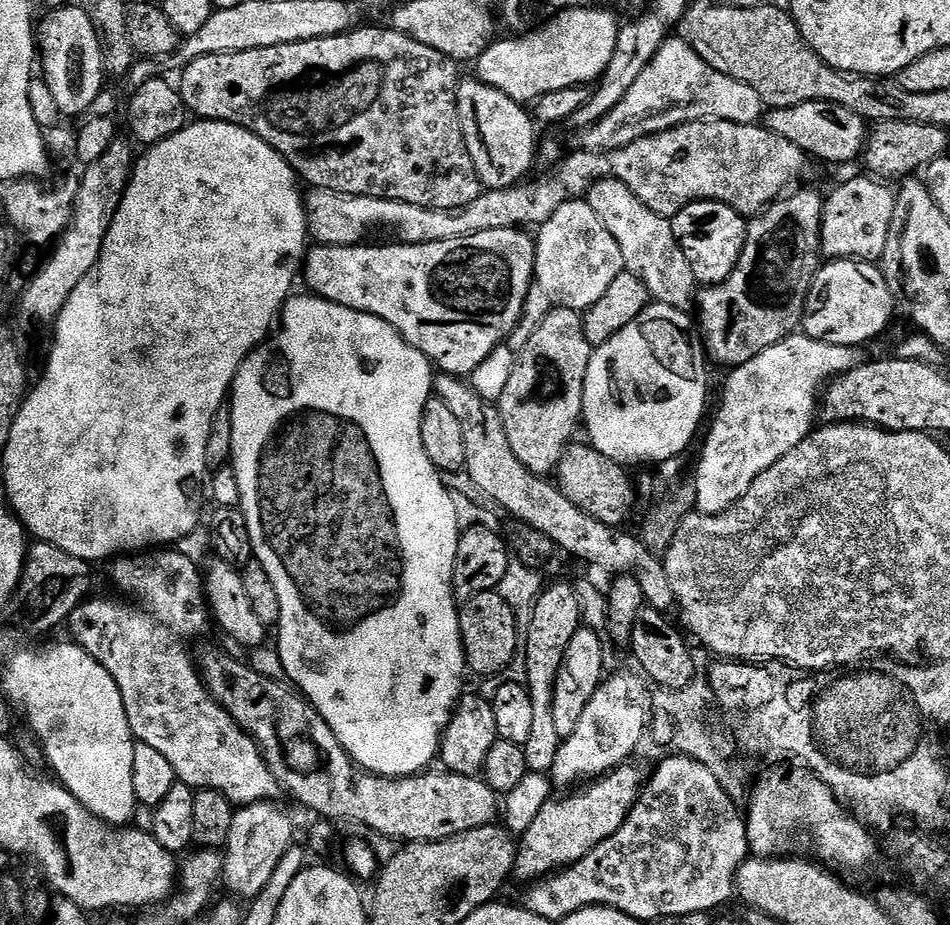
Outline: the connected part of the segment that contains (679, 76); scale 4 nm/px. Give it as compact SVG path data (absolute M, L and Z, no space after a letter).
M669 38L660 45L652 60L638 74L638 80L616 106L597 124L583 133L583 147L590 152L609 152L643 136L665 132L691 120L725 120L739 124L757 123L765 115L766 105L750 86L718 74L685 40Z

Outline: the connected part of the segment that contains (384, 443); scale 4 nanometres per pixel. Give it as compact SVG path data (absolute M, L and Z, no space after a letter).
M296 294L285 300L278 317L278 331L245 358L230 389L234 430L230 468L236 473L241 492L239 509L244 513L246 526L250 526L252 555L262 570L270 574L270 582L274 582L274 590L278 593L280 637L274 644L280 653L285 677L303 693L308 703L315 706L357 766L376 776L414 776L425 771L431 760L437 759L440 739L444 737L444 728L452 719L453 709L462 695L460 683L466 673L464 643L460 637L460 608L452 590L452 571L462 535L462 521L452 501L453 493L444 489L441 473L430 462L420 433L424 407L434 396L434 368L382 318L338 306L315 294L303 295Z

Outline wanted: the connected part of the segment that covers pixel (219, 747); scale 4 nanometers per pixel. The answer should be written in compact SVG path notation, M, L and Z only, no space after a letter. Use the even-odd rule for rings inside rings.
M145 550L135 554L125 554L111 561L112 580L125 592L128 596L136 599L136 604L119 604L116 600L96 600L97 598L89 598L84 603L79 604L74 611L68 614L66 628L72 631L71 639L79 644L82 650L86 650L86 654L90 654L90 658L94 658L100 665L110 674L110 678L114 678L114 682L118 686L118 690L122 694L122 702L126 706L126 718L130 722L130 730L133 737L141 744L149 744L162 757L170 762L173 767L177 781L186 786L190 786L193 790L201 788L213 788L218 790L229 800L234 806L243 806L245 804L263 804L272 802L277 799L276 795L281 795L282 789L279 782L274 778L274 774L268 769L268 763L264 761L264 755L260 753L260 747L257 746L252 737L246 735L238 726L238 722L234 722L234 718L230 718L228 711L221 706L215 698L208 692L208 687L204 685L204 677L200 674L197 661L194 656L188 653L188 640L192 640L195 636L200 636L210 626L210 611L208 602L205 599L205 577L202 572L196 569L196 564L184 552L172 552L176 550Z

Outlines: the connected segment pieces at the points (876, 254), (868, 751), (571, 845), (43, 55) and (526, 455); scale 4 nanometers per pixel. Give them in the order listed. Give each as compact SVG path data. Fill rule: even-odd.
M863 174L864 176L856 176L853 178L853 180L848 180L845 182L845 184L840 184L837 186L836 189L833 190L832 193L827 193L826 199L824 201L824 209L822 210L822 218L820 219L820 254L821 257L827 258L828 260L867 260L869 262L880 262L884 259L884 251L886 250L886 238L890 234L890 218L894 216L894 202L896 201L896 193L893 191L893 189L890 187L887 188L887 183L881 182L879 179L873 178L871 175Z
M855 674L843 683L829 683L827 695L818 706L818 734L830 754L847 761L853 768L889 768L904 756L913 756L914 748L922 741L922 714L915 713L908 700L888 692L882 675Z
M632 762L621 764L619 768L613 768L611 772L561 795L564 796L561 800L550 798L546 801L542 810L538 810L538 818L530 822L530 830L519 837L515 875L527 882L539 882L557 870L577 864L586 854L594 852L599 844L606 842L606 838L613 836L622 822L626 822L646 783L634 765Z
M61 6L47 13L49 16L38 24L38 68L42 71L42 79L54 93L58 101L61 117L83 117L91 109L94 98L105 91L106 73L102 46L98 42L98 34L94 34L94 22L79 6Z
M559 306L544 315L542 322L523 343L524 349L516 352L512 372L500 395L498 415L510 442L510 450L514 450L514 458L518 458L518 462L536 476L548 478L555 473L564 449L573 443L576 424L578 428L581 423L584 414L584 372L588 369L588 360L594 348L584 336L577 313Z

